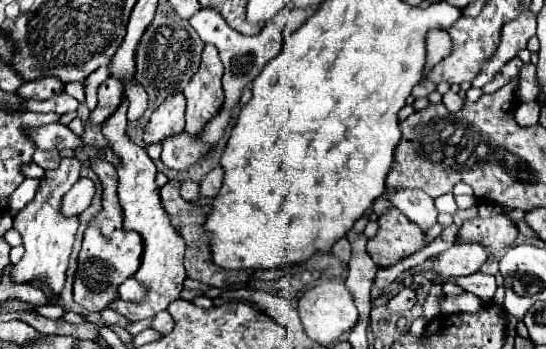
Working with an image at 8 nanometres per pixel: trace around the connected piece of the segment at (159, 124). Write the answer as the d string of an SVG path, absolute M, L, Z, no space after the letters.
M182 93L168 97L150 117L150 123L144 127L144 143L162 143L166 137L178 135L184 129L184 109L186 101Z

